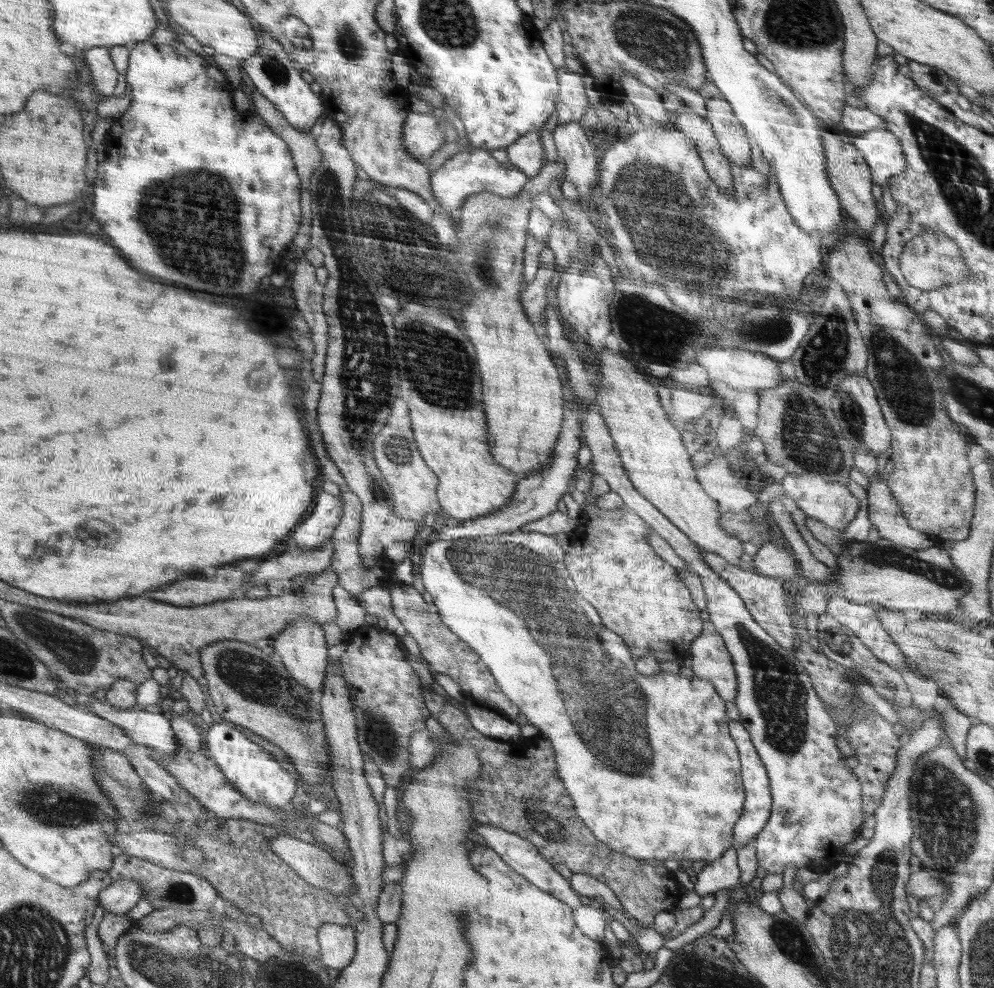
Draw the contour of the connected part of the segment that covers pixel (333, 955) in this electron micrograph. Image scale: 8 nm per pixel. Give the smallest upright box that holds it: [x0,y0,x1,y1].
[319,924,355,972]

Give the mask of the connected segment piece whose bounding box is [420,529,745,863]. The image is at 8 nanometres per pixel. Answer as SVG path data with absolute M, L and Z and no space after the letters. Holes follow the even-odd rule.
M514 532L497 534L496 536L478 536L474 538L460 538L456 540L433 540L420 554L422 556L420 578L424 590L432 596L434 605L440 613L441 621L454 633L459 635L476 654L480 654L491 674L496 678L500 692L510 699L521 712L521 721L537 727L555 750L555 761L558 763L559 774L575 803L576 814L600 842L612 851L619 851L628 857L644 860L674 860L683 861L705 860L710 862L720 858L723 852L735 846L733 830L742 816L745 801L745 790L742 786L741 763L736 743L728 734L728 718L726 706L720 698L714 684L706 679L684 678L681 674L659 672L654 676L644 676L636 672L636 657L630 647L608 627L600 626L600 617L596 609L588 606L575 589L574 580L568 576L564 568L563 547L555 536L537 532ZM540 644L554 644L554 658L548 658L550 652L544 652ZM620 738L622 738L622 754L600 754L600 752L620 752Z

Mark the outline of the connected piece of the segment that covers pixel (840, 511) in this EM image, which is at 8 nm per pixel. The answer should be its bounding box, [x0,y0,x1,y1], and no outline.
[782,473,859,529]

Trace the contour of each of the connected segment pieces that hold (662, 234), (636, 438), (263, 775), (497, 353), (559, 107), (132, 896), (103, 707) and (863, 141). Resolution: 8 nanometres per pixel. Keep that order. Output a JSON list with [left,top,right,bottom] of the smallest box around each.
[[597,124,822,320],[595,350,742,566],[203,722,294,807],[454,158,565,480],[555,71,589,122],[98,878,143,914],[86,702,178,756],[848,128,907,190]]

